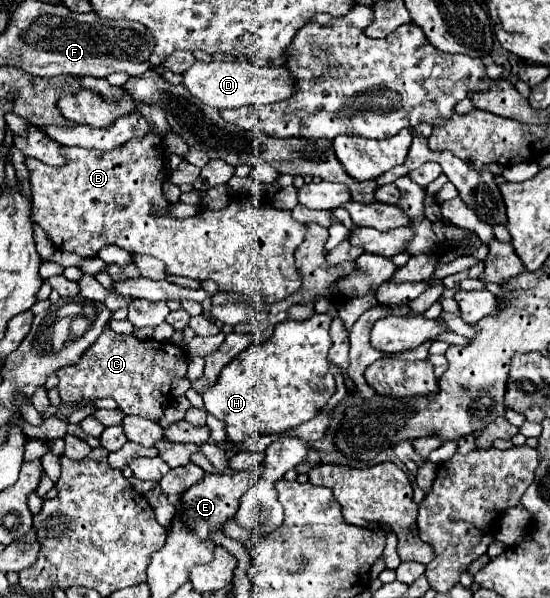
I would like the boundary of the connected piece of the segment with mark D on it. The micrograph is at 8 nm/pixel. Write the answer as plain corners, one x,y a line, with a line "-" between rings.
195,61
187,71
181,73
183,85
189,89
193,97
197,97
203,105
215,109
237,109
245,105
269,105
277,101
285,101
285,97
293,91
293,79
283,67
257,67
249,61

